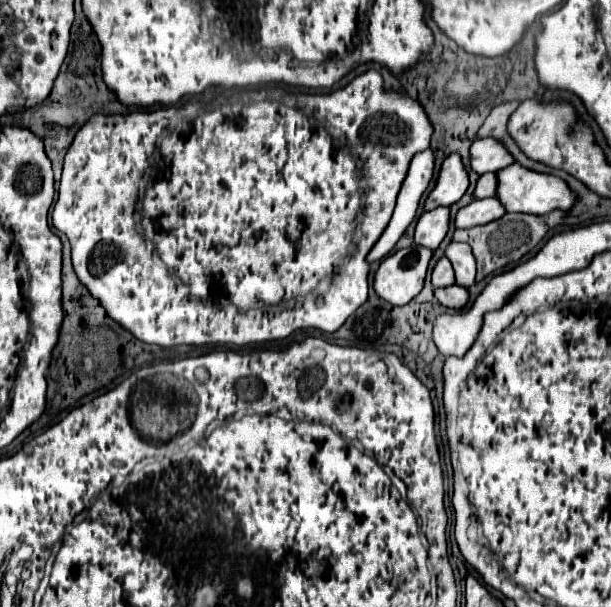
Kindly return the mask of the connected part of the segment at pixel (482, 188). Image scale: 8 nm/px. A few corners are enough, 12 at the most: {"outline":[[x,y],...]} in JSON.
{"outline":[[495,173],[479,177],[475,199],[495,197]]}

